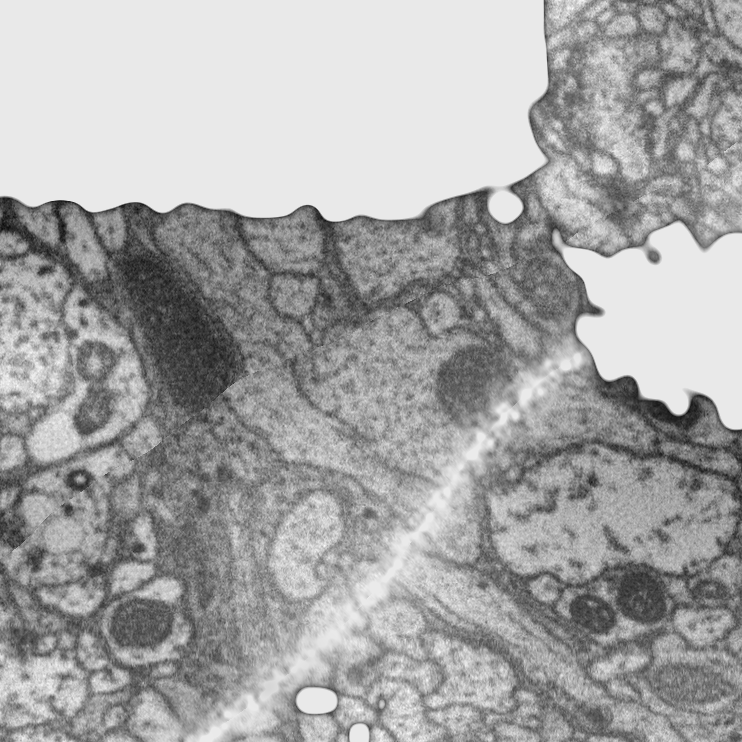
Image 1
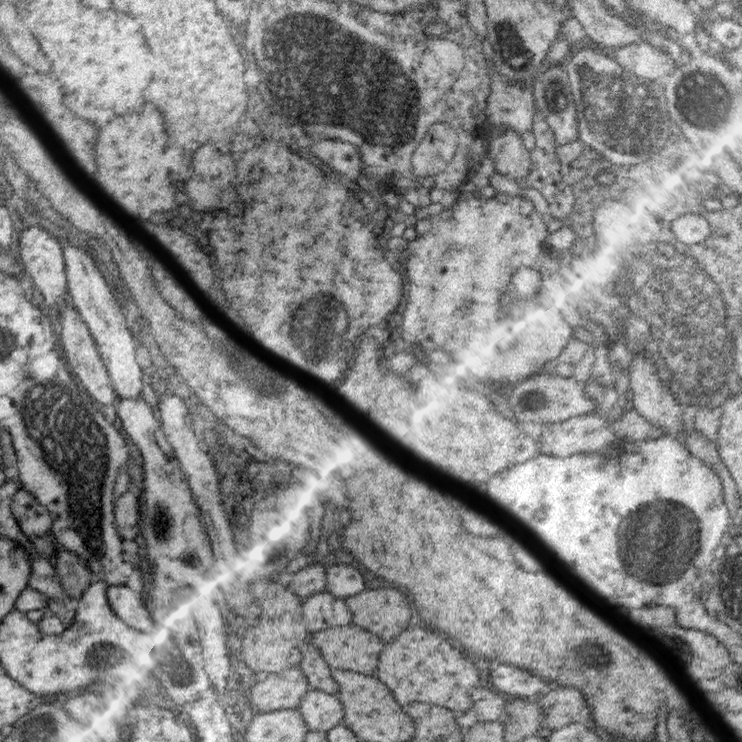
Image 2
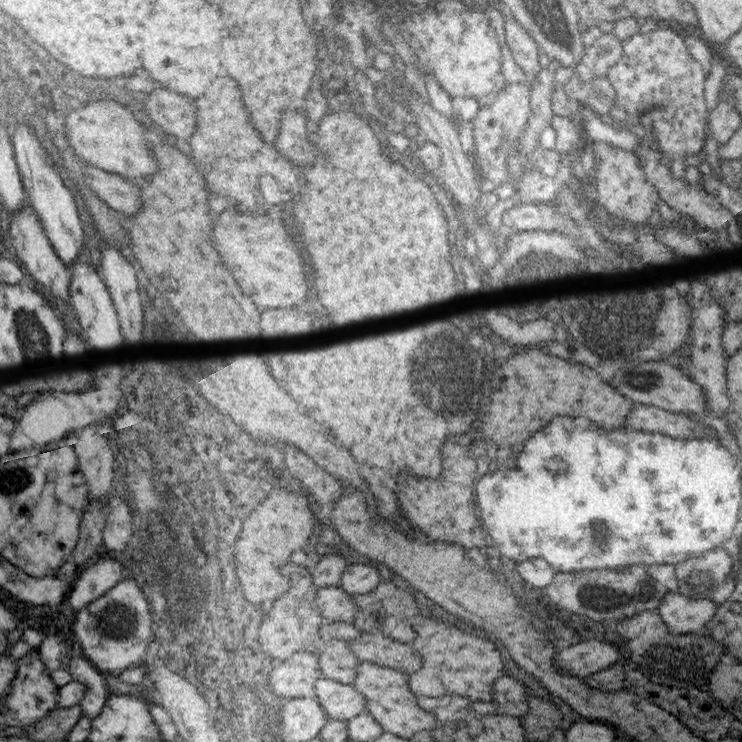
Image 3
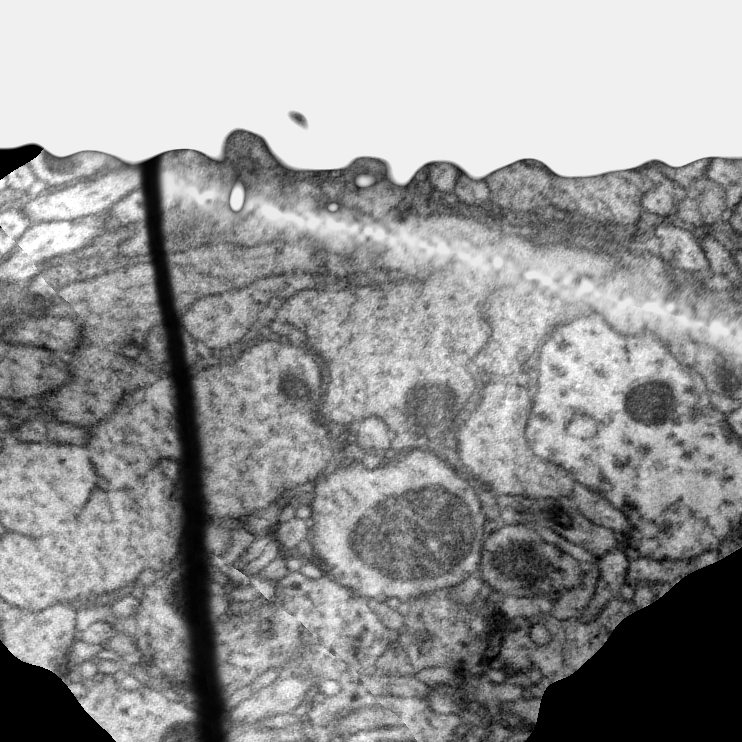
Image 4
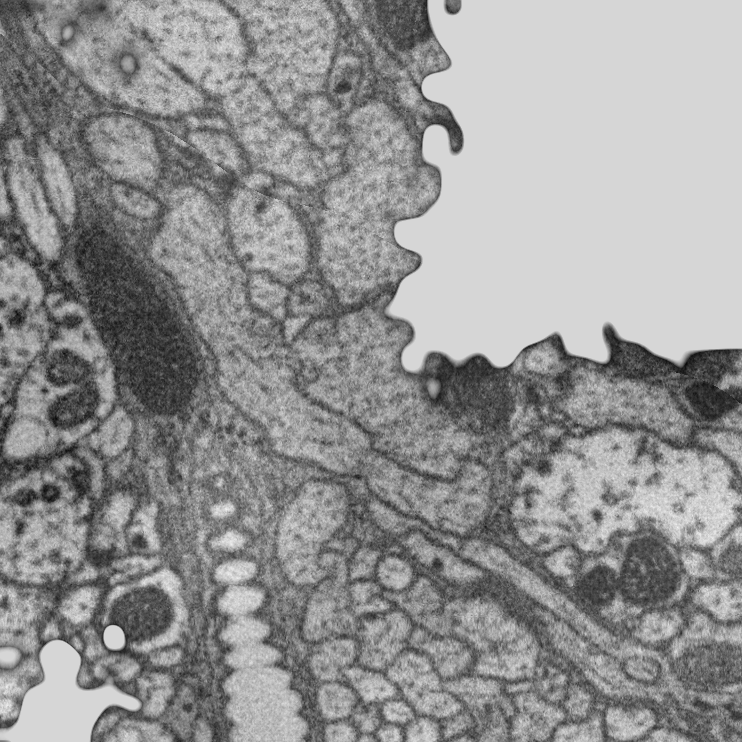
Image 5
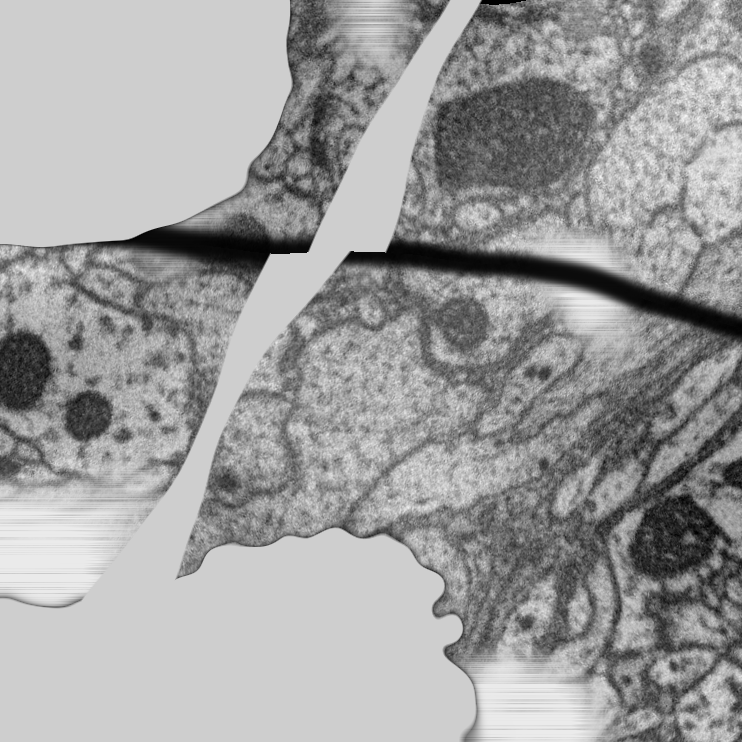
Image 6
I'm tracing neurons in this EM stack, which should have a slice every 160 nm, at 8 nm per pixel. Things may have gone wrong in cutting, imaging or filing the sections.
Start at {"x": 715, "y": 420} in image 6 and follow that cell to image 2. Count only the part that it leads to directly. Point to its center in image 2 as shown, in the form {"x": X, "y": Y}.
{"x": 81, "y": 357}

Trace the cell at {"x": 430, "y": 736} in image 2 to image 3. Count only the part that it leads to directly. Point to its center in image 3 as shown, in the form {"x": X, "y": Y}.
{"x": 449, "y": 710}

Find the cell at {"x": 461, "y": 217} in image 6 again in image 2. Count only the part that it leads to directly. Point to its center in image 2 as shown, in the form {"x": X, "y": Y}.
{"x": 342, "y": 157}

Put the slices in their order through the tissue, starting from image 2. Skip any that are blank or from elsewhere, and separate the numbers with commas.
2, 6, 4, 3, 1, 5

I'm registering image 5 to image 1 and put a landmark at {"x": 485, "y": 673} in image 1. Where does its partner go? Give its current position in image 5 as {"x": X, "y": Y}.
{"x": 491, "y": 649}

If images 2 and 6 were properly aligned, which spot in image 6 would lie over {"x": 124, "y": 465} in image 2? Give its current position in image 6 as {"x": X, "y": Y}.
{"x": 608, "y": 567}

